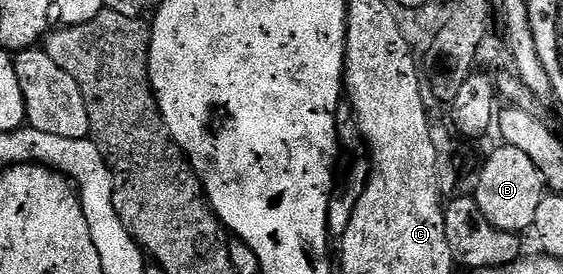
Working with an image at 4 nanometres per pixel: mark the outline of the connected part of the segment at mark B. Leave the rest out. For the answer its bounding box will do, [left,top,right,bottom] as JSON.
[475,145,546,233]

